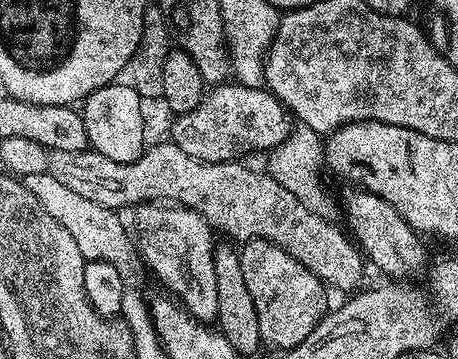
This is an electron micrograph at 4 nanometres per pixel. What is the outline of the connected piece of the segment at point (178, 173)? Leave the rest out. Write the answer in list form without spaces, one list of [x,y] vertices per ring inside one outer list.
[[[172,142],[165,143],[151,143],[143,151],[142,156],[133,162],[112,162],[112,158],[104,158],[104,154],[93,150],[85,152],[60,150],[50,153],[48,171],[52,174],[52,178],[56,178],[56,182],[68,186],[68,190],[72,190],[72,194],[80,194],[80,198],[88,198],[88,202],[96,202],[96,206],[123,210],[122,208],[130,207],[133,209],[140,204],[169,202],[180,208],[190,208],[206,219],[207,224],[215,233],[223,232],[226,235],[223,237],[229,238],[231,241],[267,240],[280,246],[280,250],[284,250],[289,256],[296,258],[296,262],[300,262],[300,266],[304,266],[312,274],[316,274],[316,278],[331,289],[339,288],[342,292],[351,291],[350,293],[353,293],[359,287],[357,284],[362,280],[364,257],[358,246],[341,227],[338,229],[322,217],[317,216],[313,212],[315,210],[313,207],[303,204],[296,198],[296,194],[288,194],[288,190],[284,190],[284,186],[280,186],[280,182],[276,182],[265,171],[253,172],[252,169],[245,168],[245,163],[242,162],[229,164],[204,162],[184,154],[184,150],[180,150],[180,146],[176,146]]]

